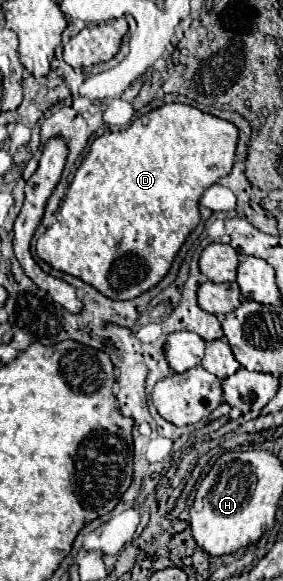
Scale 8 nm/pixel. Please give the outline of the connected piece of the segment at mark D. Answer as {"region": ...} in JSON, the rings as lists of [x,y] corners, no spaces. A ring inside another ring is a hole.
{"region":[[[164,104],[132,120],[126,130],[98,136],[64,196],[56,222],[38,238],[36,256],[54,270],[76,276],[110,300],[132,300],[156,286],[172,266],[174,256],[198,226],[198,200],[206,188],[226,176],[234,162],[238,128],[222,118],[186,104]]]}

